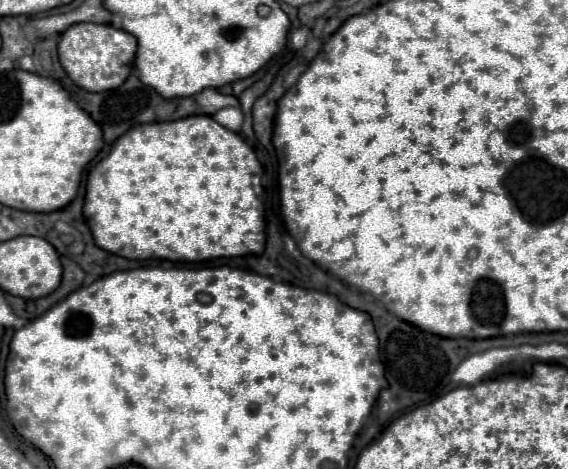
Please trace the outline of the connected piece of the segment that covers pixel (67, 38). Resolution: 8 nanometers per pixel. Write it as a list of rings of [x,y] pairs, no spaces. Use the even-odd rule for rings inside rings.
[[[73,24],[59,40],[59,62],[69,78],[87,92],[105,92],[119,88],[129,76],[135,60],[137,40],[125,30],[117,30],[109,24]]]

